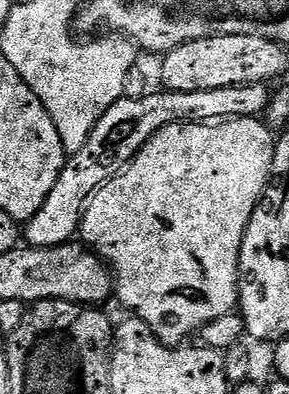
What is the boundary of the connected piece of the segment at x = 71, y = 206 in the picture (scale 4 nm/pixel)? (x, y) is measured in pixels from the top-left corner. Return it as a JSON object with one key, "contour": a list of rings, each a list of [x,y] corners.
{"contour":[[[263,82],[249,86],[231,86],[230,88],[214,88],[210,92],[159,92],[160,94],[144,94],[141,98],[125,96],[115,104],[94,124],[94,132],[90,132],[90,140],[77,154],[65,161],[62,172],[58,176],[58,184],[46,196],[46,204],[38,208],[38,212],[26,224],[22,238],[28,246],[54,248],[77,237],[80,219],[89,200],[97,190],[116,177],[159,130],[167,126],[179,126],[182,122],[203,122],[211,124],[230,118],[254,118],[263,115],[268,109],[270,90]]]}

